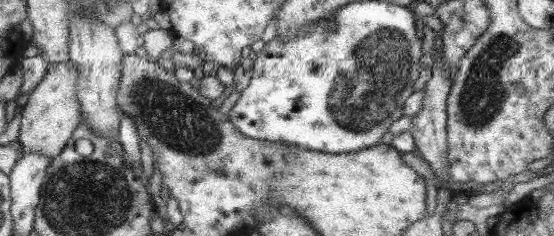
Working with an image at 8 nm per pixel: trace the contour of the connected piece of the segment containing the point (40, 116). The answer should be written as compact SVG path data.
M71 60L57 62L48 66L45 76L29 96L29 101L23 107L19 141L23 153L39 152L49 158L61 154L67 141L73 136L80 124L81 104L77 101L76 91L79 70Z

